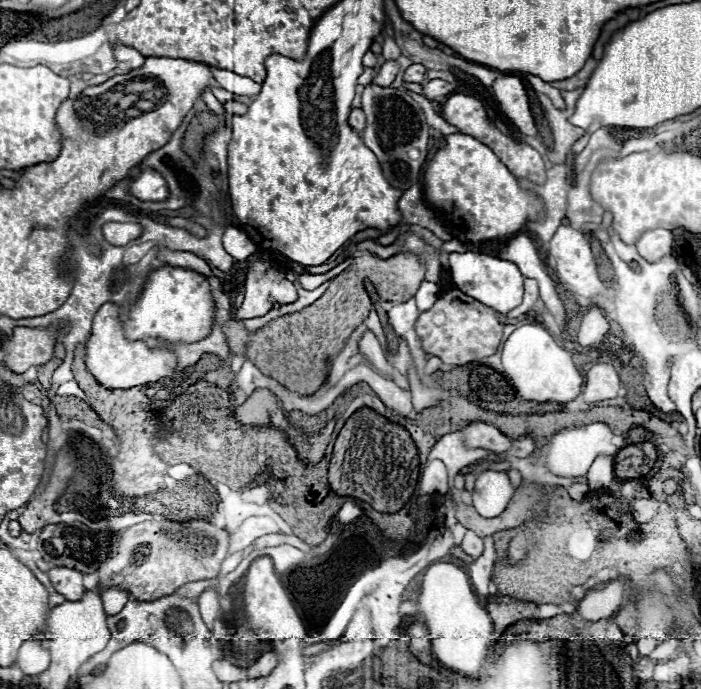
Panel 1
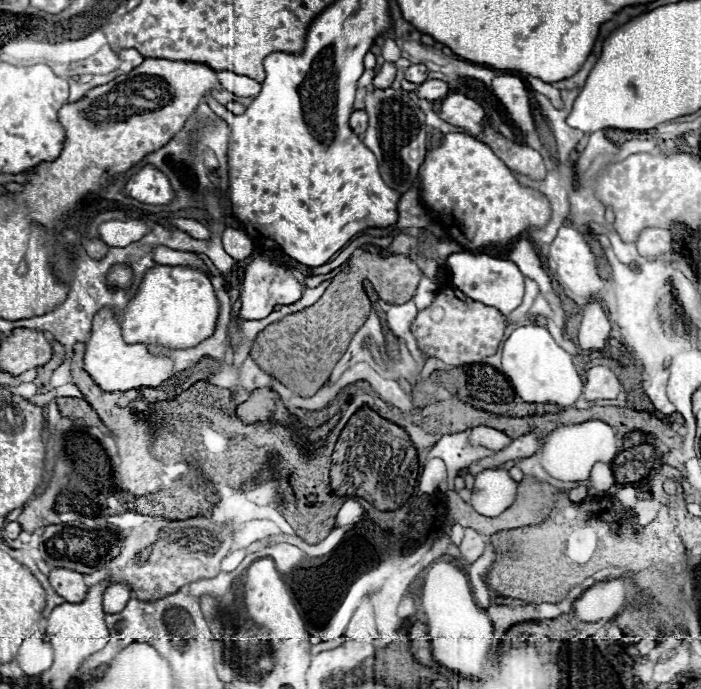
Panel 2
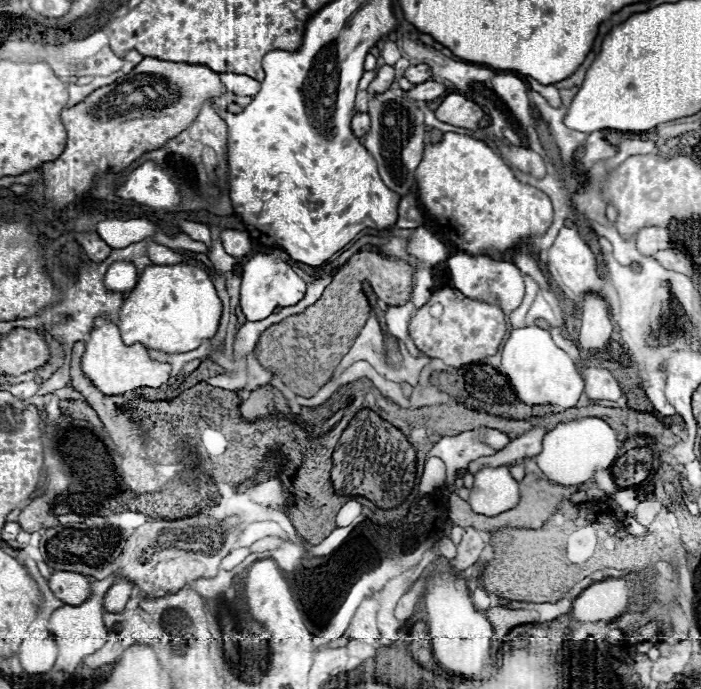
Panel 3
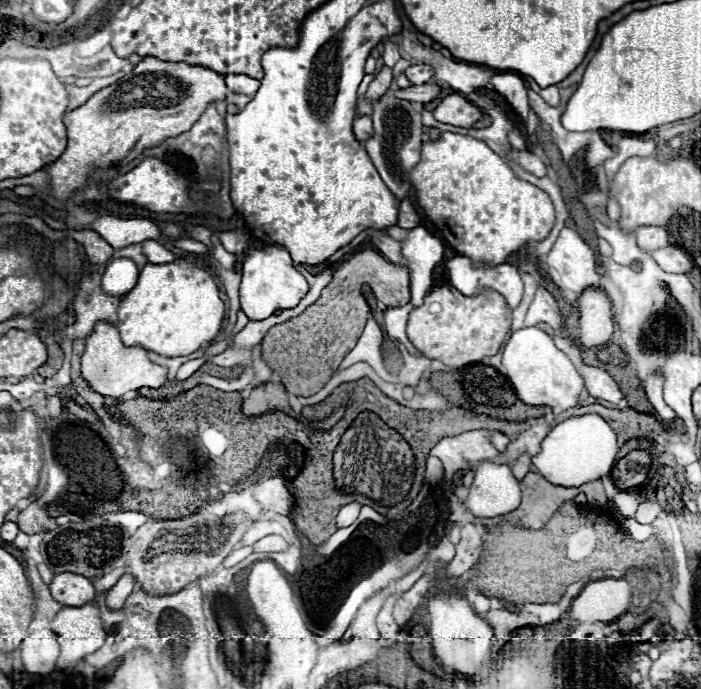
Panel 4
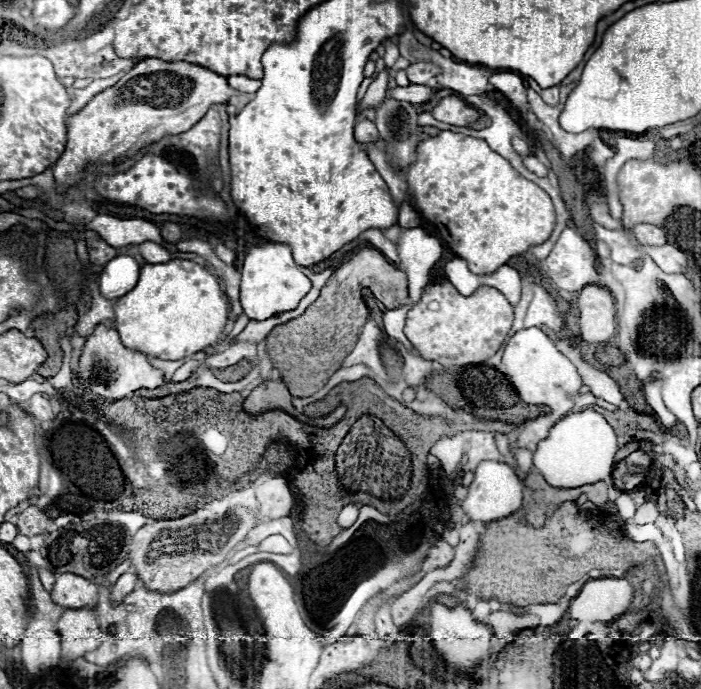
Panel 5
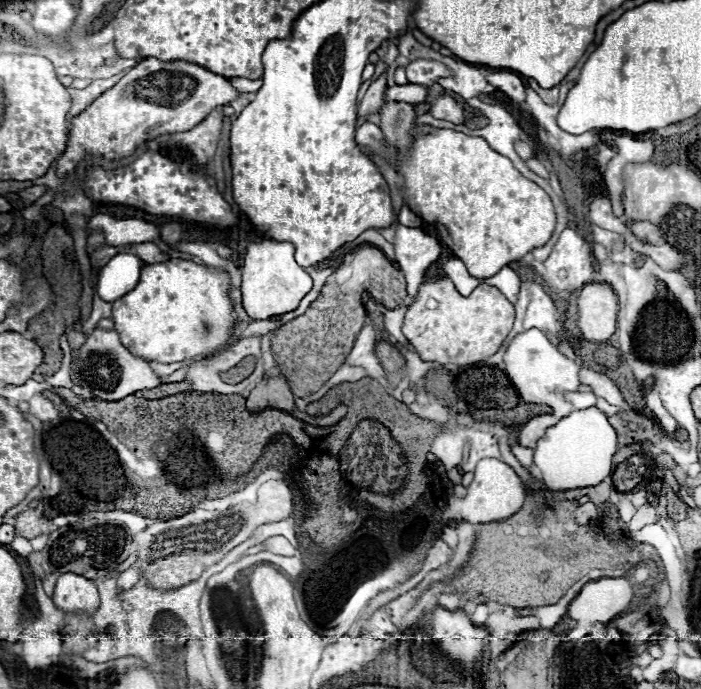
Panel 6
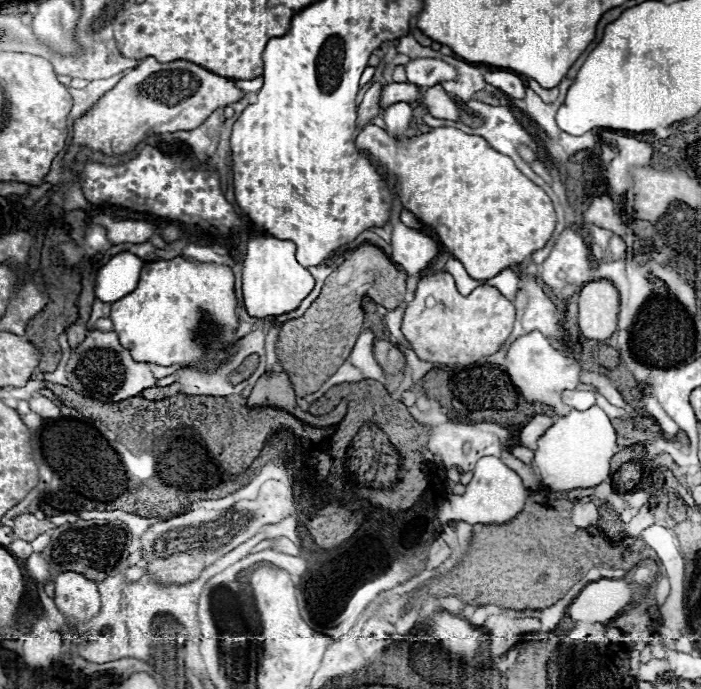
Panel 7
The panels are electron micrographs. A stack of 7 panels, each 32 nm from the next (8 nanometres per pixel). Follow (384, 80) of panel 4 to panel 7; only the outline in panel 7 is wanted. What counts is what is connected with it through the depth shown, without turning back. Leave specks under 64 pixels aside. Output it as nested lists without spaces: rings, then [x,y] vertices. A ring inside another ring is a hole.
[[[376,82],[376,84],[372,84],[372,86],[368,88],[362,104],[358,106],[356,130],[362,130],[366,124],[372,122],[372,118],[376,118],[376,116],[380,114],[380,104],[378,104],[378,100],[380,100],[380,90],[382,90],[382,86],[384,86],[384,84]]]

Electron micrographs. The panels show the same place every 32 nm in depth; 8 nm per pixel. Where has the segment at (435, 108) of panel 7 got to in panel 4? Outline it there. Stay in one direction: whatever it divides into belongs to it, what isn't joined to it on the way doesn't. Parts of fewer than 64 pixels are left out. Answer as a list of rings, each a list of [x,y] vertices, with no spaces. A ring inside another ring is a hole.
[[[450,94],[442,98],[442,102],[434,108],[434,118],[452,126],[462,126],[462,128],[472,128],[476,120],[482,118],[482,112],[478,106],[468,102],[460,94]]]

